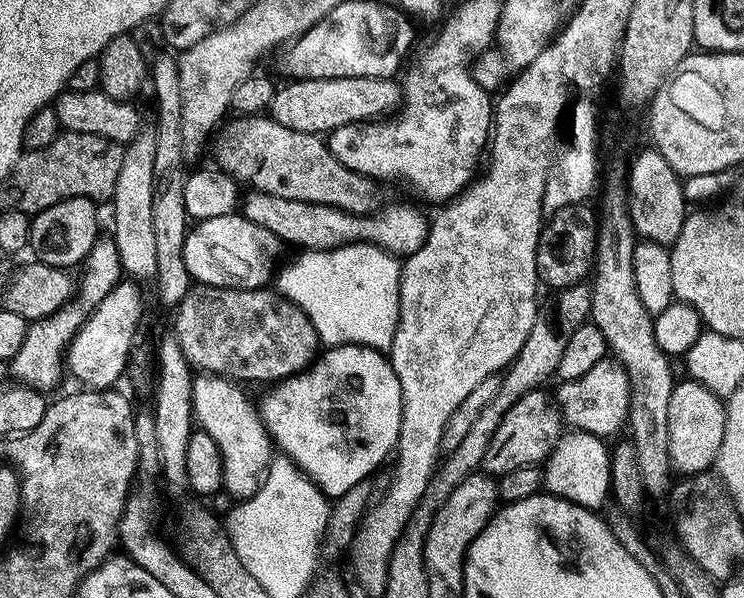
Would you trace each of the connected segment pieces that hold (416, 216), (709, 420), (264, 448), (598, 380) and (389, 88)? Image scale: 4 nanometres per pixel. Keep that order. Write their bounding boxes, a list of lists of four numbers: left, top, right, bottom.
[[242,190,430,256],[668,380,727,476],[192,374,274,497],[554,358,632,438],[268,77,403,134]]

